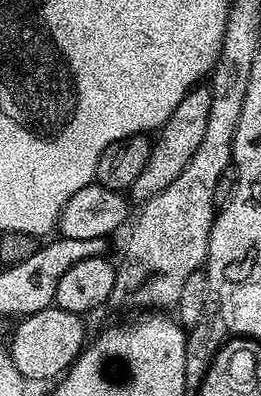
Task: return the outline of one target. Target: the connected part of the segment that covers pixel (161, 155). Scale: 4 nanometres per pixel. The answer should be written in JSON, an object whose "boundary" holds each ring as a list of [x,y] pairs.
{"boundary":[[[194,86],[186,94],[186,98],[182,98],[182,102],[175,104],[174,114],[170,114],[170,118],[159,129],[160,137],[155,137],[146,170],[142,170],[142,174],[138,174],[138,178],[132,183],[130,196],[133,201],[136,199],[137,202],[143,202],[154,198],[154,194],[162,194],[162,190],[166,190],[166,186],[170,186],[170,182],[174,182],[174,178],[178,178],[178,174],[186,170],[190,158],[194,158],[194,150],[198,150],[206,135],[211,94],[211,87]]]}

